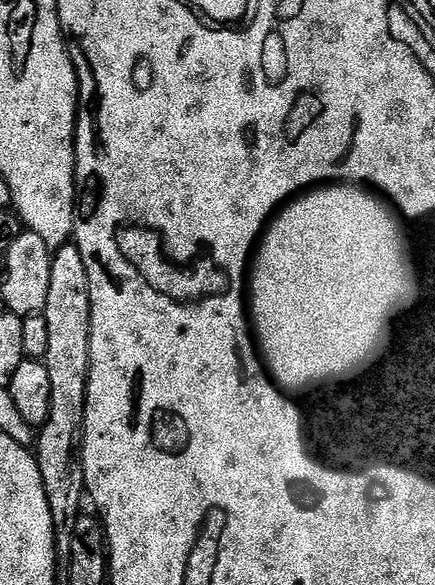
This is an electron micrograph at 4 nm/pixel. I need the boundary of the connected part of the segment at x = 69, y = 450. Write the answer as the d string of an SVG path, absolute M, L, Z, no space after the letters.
M69 242L55 249L50 266L50 295L46 297L46 306L42 315L46 318L46 326L50 326L50 346L46 346L44 365L50 370L50 414L44 425L38 429L34 440L34 455L38 462L38 470L42 470L42 486L46 486L46 498L50 502L50 514L54 514L56 523L56 555L61 561L67 562L70 558L70 542L72 541L72 523L81 515L80 499L85 499L84 486L84 419L86 418L86 394L88 393L88 375L90 374L90 326L92 325L92 307L90 306L90 278L86 274L86 262L82 262L82 254L76 249L75 243Z

